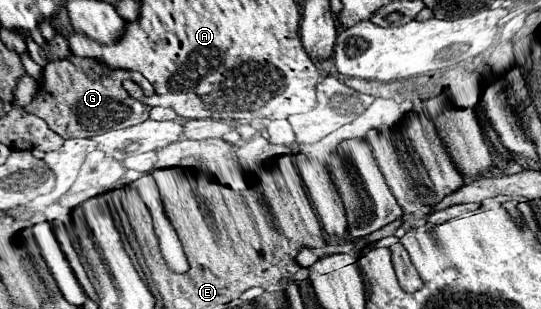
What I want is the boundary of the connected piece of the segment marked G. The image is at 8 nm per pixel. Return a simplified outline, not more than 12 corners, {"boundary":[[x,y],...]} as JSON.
{"boundary":[[50,60],[24,110],[62,138],[148,120],[126,78],[100,60]]}

